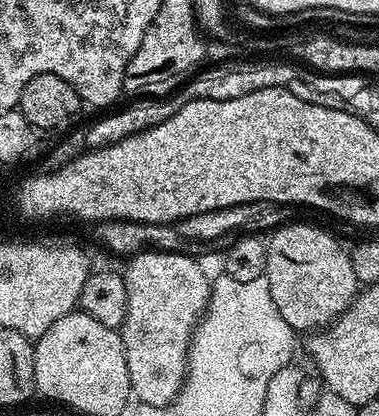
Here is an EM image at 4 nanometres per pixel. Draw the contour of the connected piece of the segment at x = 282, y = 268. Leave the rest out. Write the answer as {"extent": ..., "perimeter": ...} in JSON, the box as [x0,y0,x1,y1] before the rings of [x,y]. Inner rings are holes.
{"extent":[265,222,359,333],"perimeter":[[[286,222],[280,228],[268,233],[265,249],[267,250],[267,266],[265,281],[271,286],[271,298],[279,314],[283,314],[283,322],[291,326],[294,333],[312,333],[314,330],[328,328],[337,317],[347,310],[347,306],[357,296],[359,282],[355,278],[355,270],[351,266],[351,255],[329,232],[316,228],[313,224],[293,224]]]}

